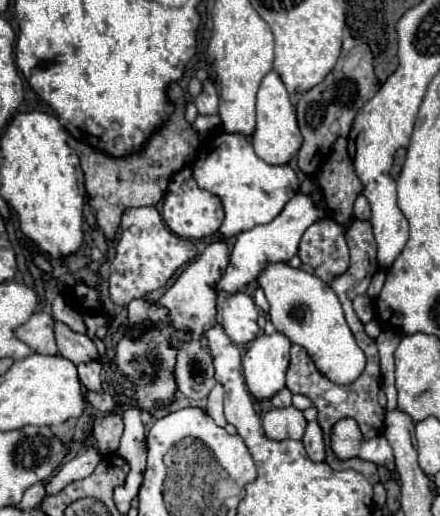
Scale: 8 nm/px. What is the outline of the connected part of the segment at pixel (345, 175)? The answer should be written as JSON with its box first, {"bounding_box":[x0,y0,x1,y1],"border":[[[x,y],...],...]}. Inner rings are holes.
{"bounding_box":[318,136,364,226],"border":[[[340,136],[332,146],[334,152],[332,152],[330,160],[322,166],[322,170],[318,174],[318,184],[328,202],[328,210],[332,214],[332,218],[342,226],[352,220],[350,216],[352,216],[354,200],[364,190],[360,178],[356,176],[352,162],[350,162],[346,146],[348,146],[348,140]]]}

